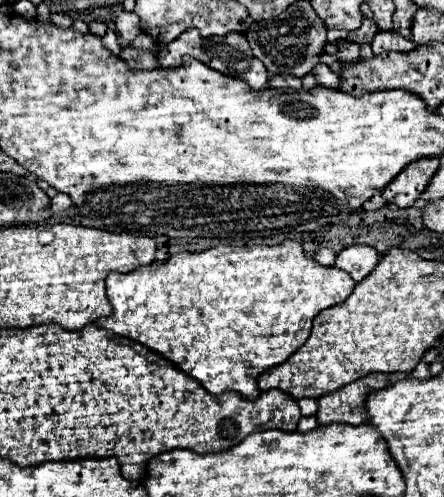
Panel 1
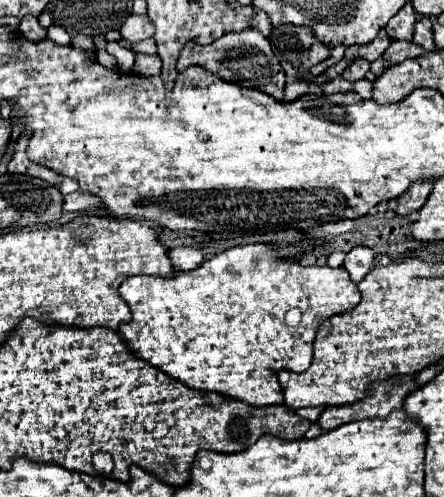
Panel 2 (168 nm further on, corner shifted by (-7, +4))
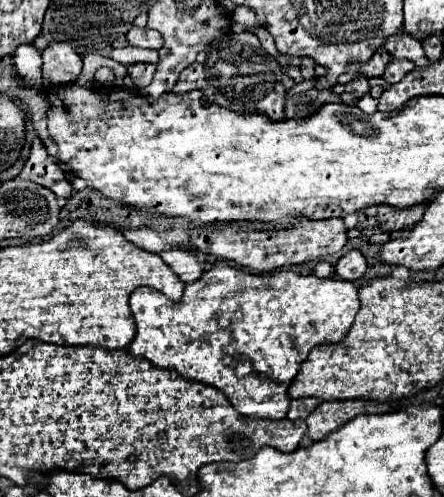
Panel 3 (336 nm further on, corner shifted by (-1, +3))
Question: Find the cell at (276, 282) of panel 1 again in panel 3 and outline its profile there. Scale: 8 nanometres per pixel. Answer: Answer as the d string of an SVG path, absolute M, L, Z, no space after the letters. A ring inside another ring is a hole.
M225 261L213 265L197 281L187 283L179 303L167 299L161 291L139 287L129 297L131 313L137 325L135 339L127 351L143 357L159 369L173 369L183 379L211 385L225 393L231 405L247 417L255 419L283 419L289 409L287 387L295 379L301 363L309 351L319 343L337 343L349 331L357 311L357 285L339 277L319 279L317 275L299 275L295 271L281 271L275 275L243 273L229 267Z

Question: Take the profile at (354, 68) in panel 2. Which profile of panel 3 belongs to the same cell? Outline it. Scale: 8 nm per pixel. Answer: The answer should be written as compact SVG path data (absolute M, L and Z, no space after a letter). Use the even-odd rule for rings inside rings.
M357 77L357 79L349 81L349 83L345 83L345 91L347 91L347 93L353 93L353 95L359 99L361 95L365 95L365 93L369 91L367 77Z

